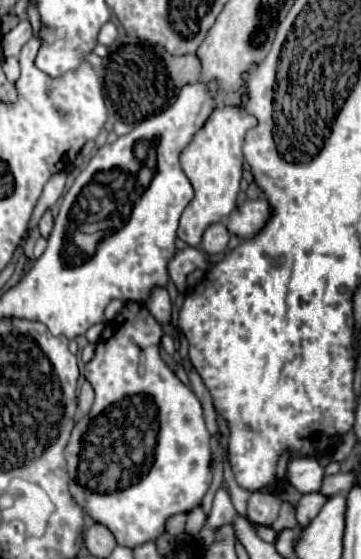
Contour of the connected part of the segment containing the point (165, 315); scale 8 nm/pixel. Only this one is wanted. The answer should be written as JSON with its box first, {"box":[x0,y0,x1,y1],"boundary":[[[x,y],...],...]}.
{"box":[145,287,171,323],"boundary":[[[153,287],[145,307],[161,323],[167,323],[171,319],[171,299],[169,299],[169,293],[165,287]]]}

